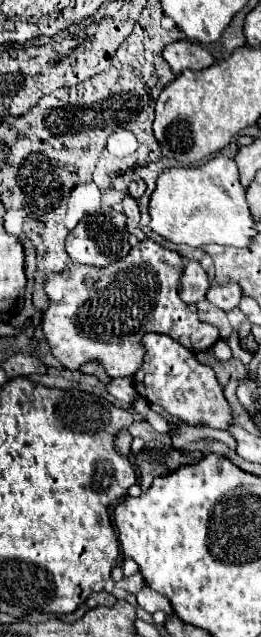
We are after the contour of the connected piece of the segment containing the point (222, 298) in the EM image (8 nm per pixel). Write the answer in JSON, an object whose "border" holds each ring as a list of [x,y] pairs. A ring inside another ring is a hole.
{"border":[[[212,284],[206,292],[206,300],[212,302],[214,306],[218,306],[220,310],[232,310],[238,306],[240,298],[242,298],[242,290],[238,288],[238,284]]]}

